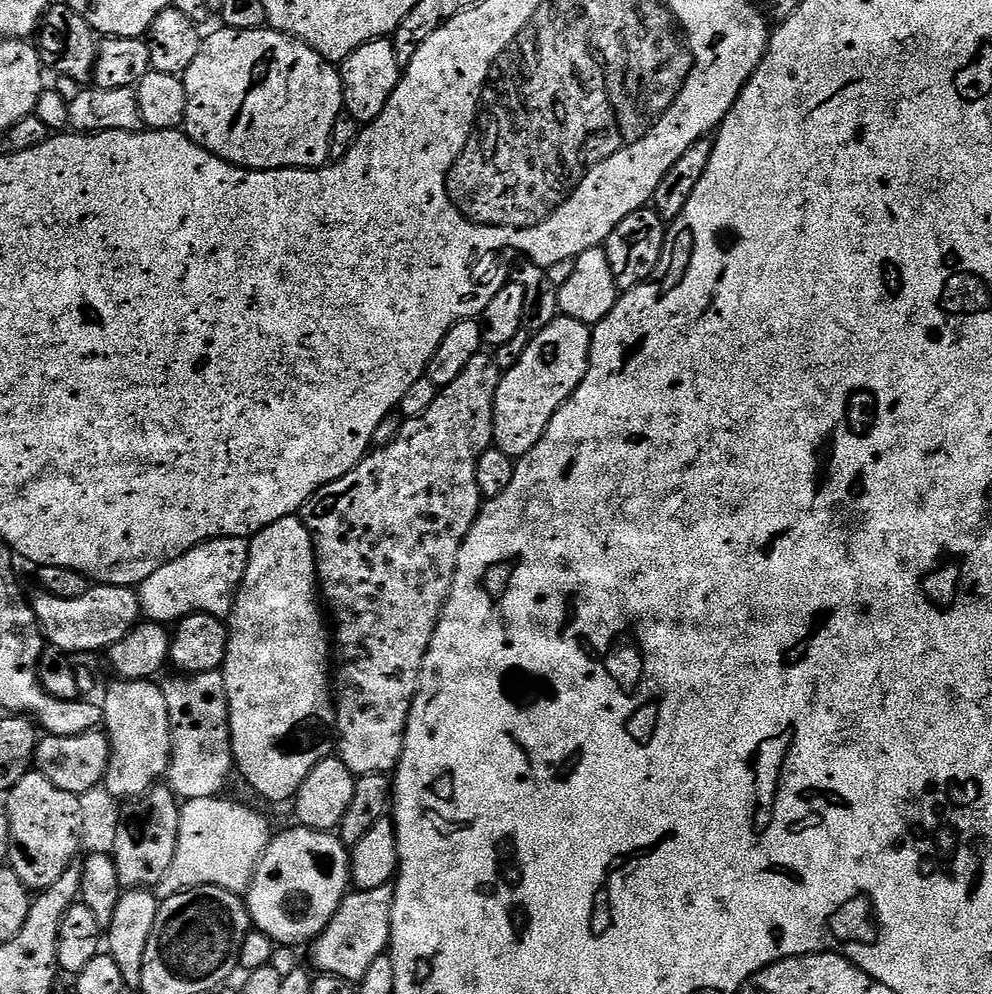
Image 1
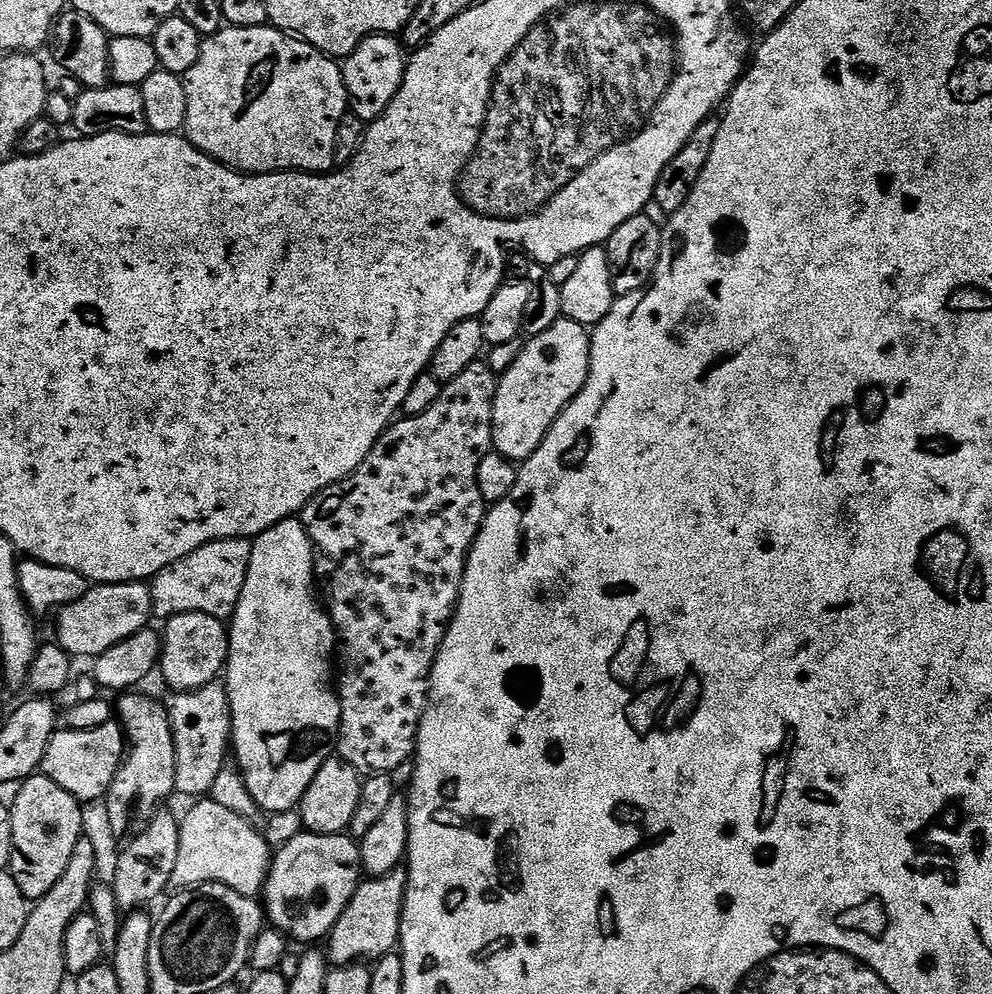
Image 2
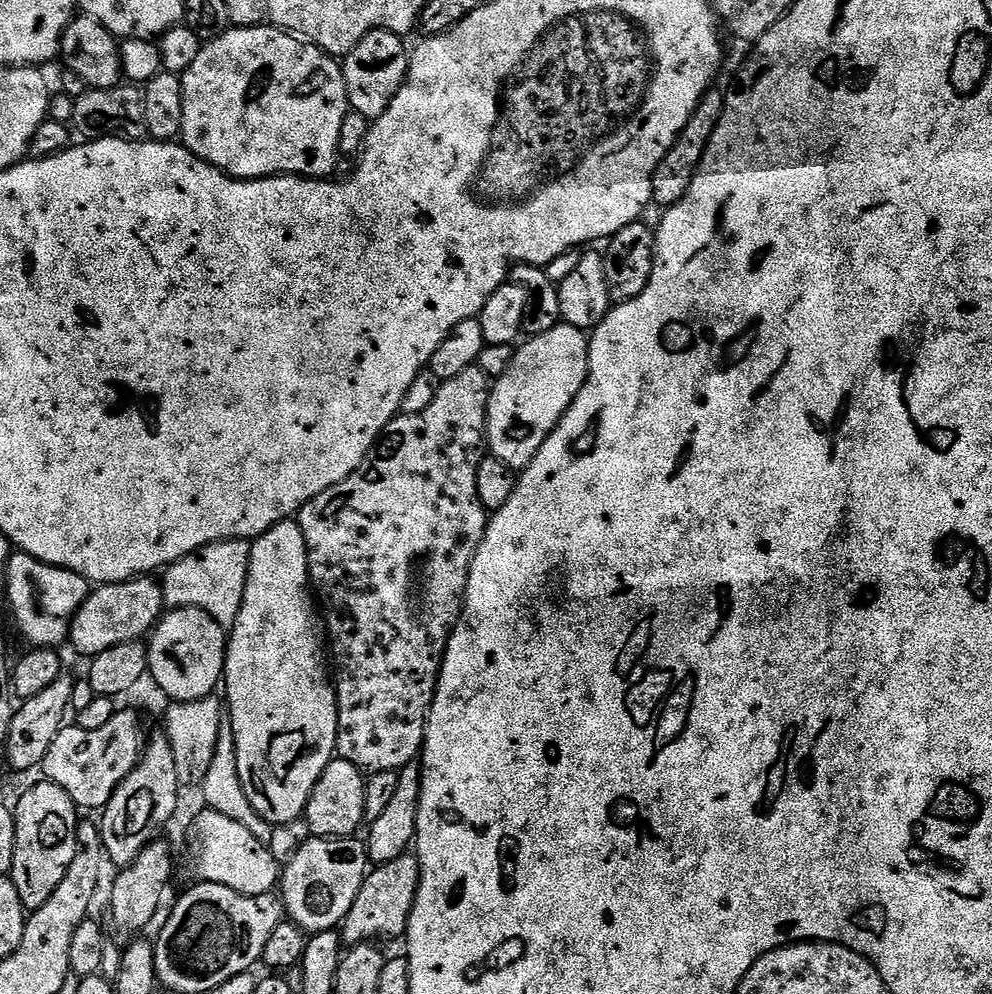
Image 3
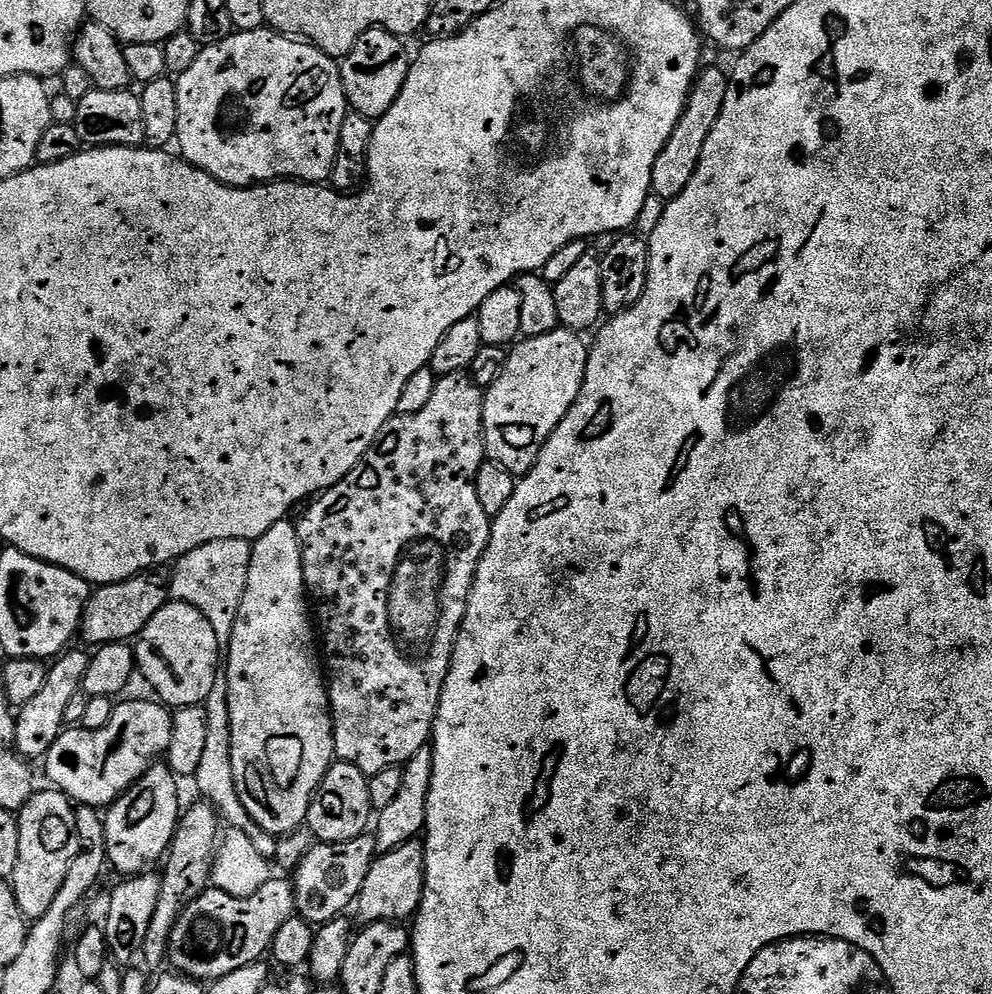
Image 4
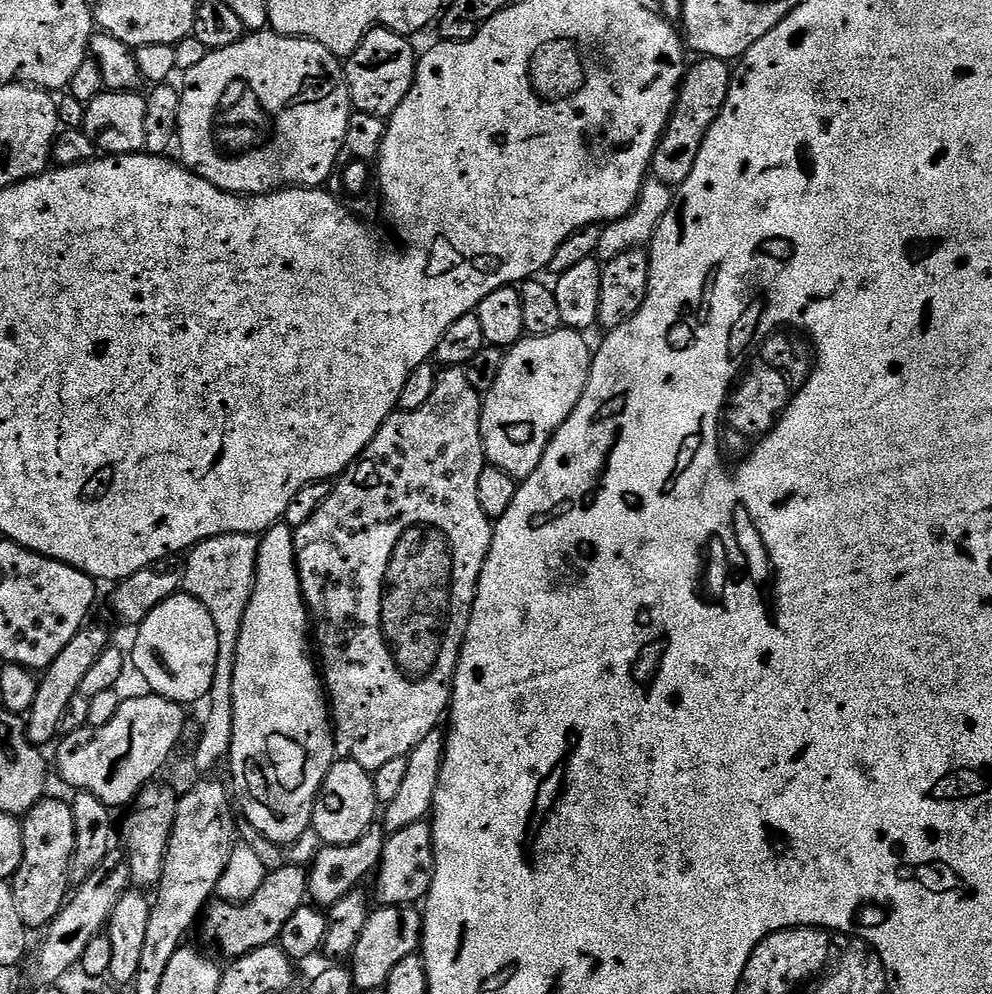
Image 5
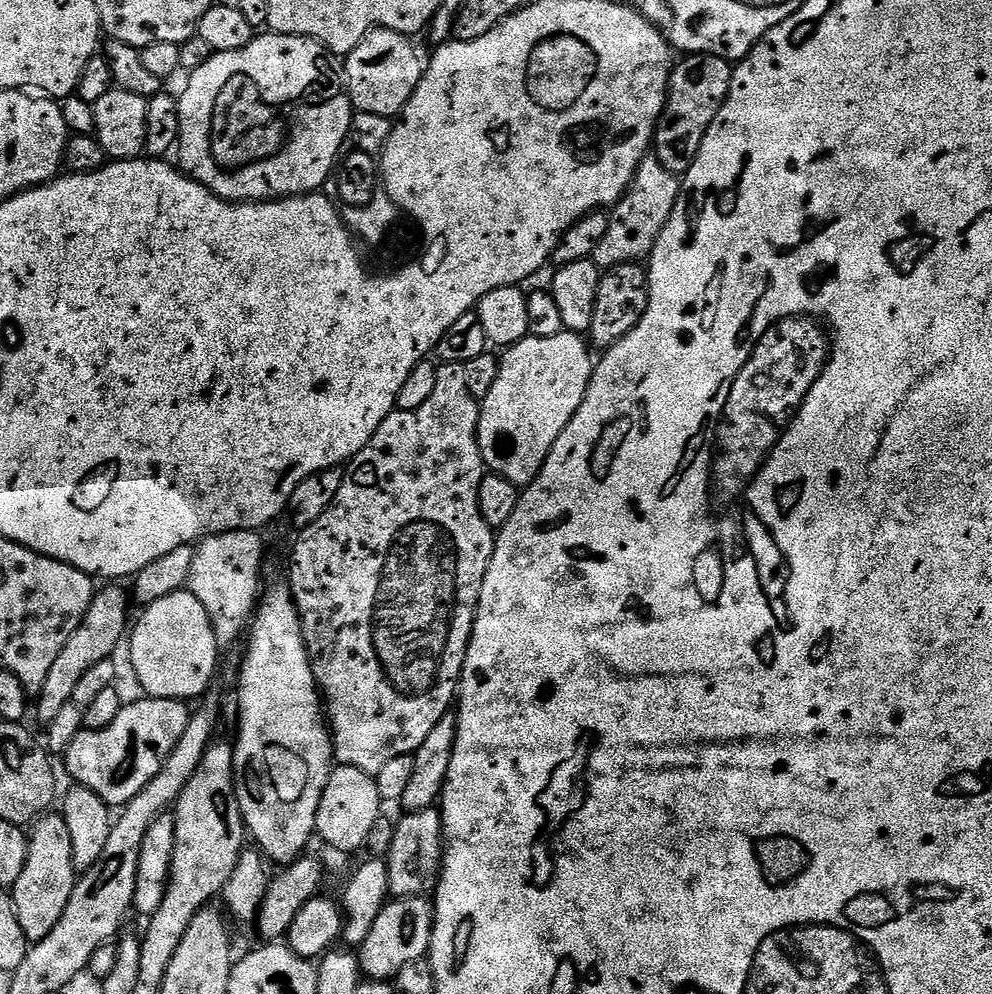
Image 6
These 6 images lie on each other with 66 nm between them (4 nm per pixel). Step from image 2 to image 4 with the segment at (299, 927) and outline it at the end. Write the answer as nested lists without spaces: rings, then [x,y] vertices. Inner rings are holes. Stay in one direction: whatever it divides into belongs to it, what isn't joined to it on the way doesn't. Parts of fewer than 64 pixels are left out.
[[[365,834],[341,844],[313,843],[313,848],[300,860],[294,875],[296,910],[309,924],[319,926],[343,917],[353,907],[356,895],[366,882],[366,874],[376,859],[375,839]]]

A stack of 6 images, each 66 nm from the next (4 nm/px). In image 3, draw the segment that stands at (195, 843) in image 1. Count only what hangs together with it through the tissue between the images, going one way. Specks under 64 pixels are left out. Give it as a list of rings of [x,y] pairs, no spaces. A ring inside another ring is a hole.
[[[204,810],[196,820],[196,872],[205,884],[230,886],[238,894],[267,896],[279,885],[281,861],[276,861],[273,849],[246,830],[246,826],[224,814]]]

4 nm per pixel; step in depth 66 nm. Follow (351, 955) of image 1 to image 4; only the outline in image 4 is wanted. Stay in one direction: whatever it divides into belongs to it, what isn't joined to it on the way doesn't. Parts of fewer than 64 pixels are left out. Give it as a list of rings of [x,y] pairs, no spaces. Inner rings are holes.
[[[419,839],[406,842],[394,850],[377,855],[372,861],[370,870],[366,874],[366,882],[362,882],[362,890],[354,901],[354,912],[360,915],[361,925],[391,920],[393,922],[408,922],[420,911],[420,903],[424,897],[424,883],[426,882],[426,854],[423,843]]]

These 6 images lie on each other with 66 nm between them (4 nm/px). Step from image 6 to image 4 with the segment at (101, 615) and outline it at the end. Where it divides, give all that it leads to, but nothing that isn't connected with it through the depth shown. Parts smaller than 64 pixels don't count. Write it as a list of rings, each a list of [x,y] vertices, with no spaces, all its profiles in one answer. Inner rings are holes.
[[[65,651],[51,661],[46,686],[42,686],[41,692],[36,697],[30,698],[30,702],[23,704],[16,712],[16,745],[29,762],[36,762],[47,756],[50,746],[58,742],[60,733],[66,727],[64,723],[66,706],[70,703],[70,698],[74,698],[74,694],[78,694],[84,687],[86,666],[90,656],[87,651],[85,653],[72,651]]]

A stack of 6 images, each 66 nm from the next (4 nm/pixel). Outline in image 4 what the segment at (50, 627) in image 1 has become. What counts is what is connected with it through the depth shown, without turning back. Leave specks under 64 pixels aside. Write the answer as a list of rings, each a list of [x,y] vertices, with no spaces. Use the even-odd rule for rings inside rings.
[[[147,575],[132,576],[129,580],[123,580],[117,584],[102,584],[93,591],[92,596],[88,599],[88,605],[84,611],[84,621],[80,624],[79,635],[84,636],[84,640],[91,646],[99,646],[101,644],[123,644],[132,642],[139,637],[146,625],[150,622],[150,618],[154,618],[154,614],[158,614],[158,610],[162,610],[162,606],[169,603],[170,592],[167,587],[164,588],[156,580],[147,580]]]

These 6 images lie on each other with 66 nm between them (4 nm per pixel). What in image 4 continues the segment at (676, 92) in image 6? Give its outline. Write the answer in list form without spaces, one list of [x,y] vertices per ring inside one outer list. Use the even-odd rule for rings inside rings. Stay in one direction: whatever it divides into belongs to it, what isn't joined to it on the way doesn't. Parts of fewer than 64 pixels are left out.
[[[705,67],[692,84],[692,92],[684,107],[678,126],[674,126],[674,134],[662,146],[662,154],[654,161],[652,171],[651,195],[662,201],[673,200],[686,190],[690,178],[694,178],[694,170],[698,170],[698,162],[702,162],[702,150],[706,150],[706,138],[710,138],[710,130],[718,126],[718,118],[722,114],[722,106],[726,102],[729,73],[720,68]]]

